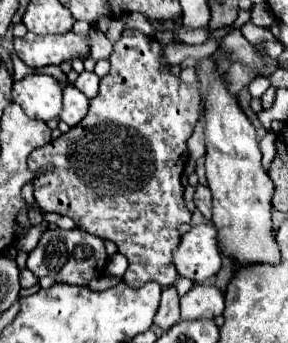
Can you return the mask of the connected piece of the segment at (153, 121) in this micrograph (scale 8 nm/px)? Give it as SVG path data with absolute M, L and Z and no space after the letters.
M127 28L123 32L113 44L109 62L111 70L101 78L99 92L91 100L87 116L67 134L61 134L57 140L51 140L29 156L31 170L37 170L47 162L55 166L53 172L39 174L33 180L33 196L41 210L69 216L77 228L103 240L113 240L117 250L129 260L129 268L123 276L127 286L141 288L147 282L159 282L161 288L169 288L177 280L177 270L171 262L179 242L177 228L191 222L191 212L183 200L181 174L189 160L187 138L201 112L199 86L185 84L179 76L173 76L171 66L163 58L161 44L153 36L145 36L137 30Z

